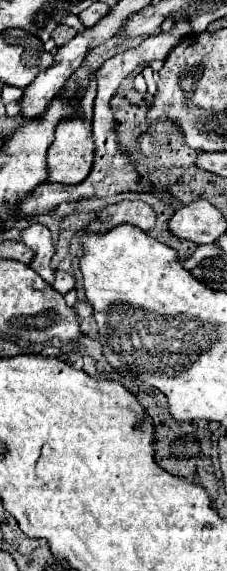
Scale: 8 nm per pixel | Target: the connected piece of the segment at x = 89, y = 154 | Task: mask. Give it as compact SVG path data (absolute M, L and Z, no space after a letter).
M90 71L87 91L81 99L81 117L73 115L69 119L59 121L59 125L55 127L55 139L51 143L51 147L47 149L47 169L49 169L49 177L47 181L51 183L63 183L63 185L75 185L81 183L93 165L93 153L95 153L95 145L93 145L93 137L91 137L91 123L93 123L93 99L97 95L97 79L96 71Z

